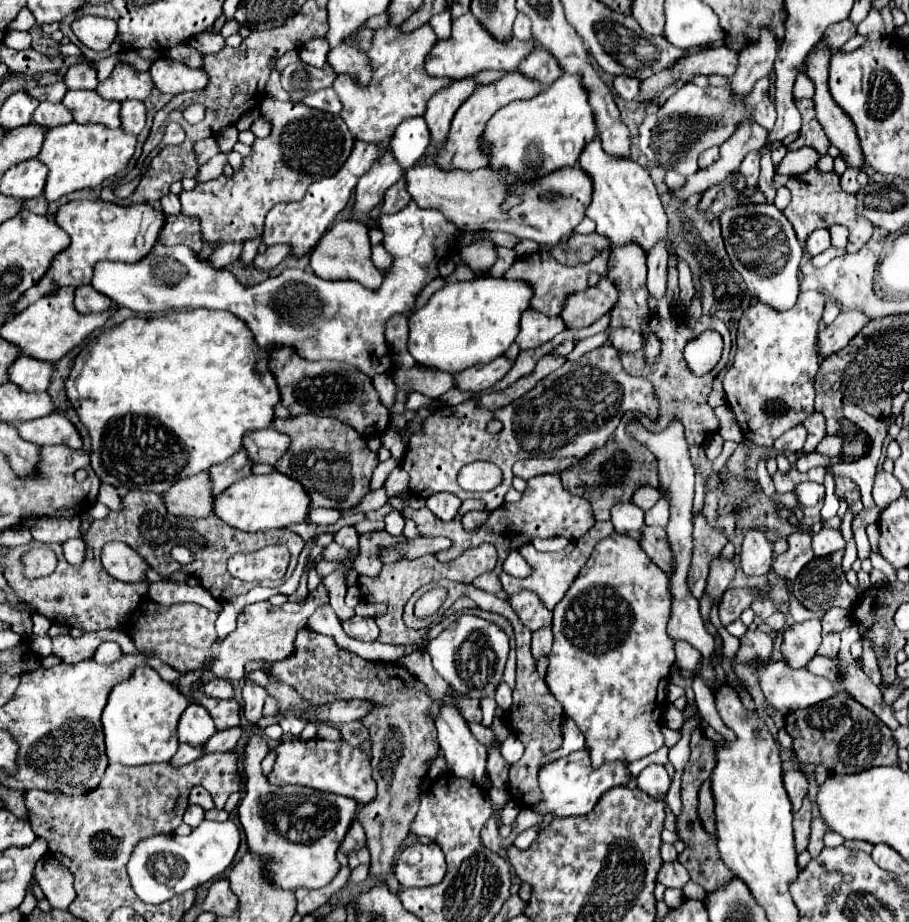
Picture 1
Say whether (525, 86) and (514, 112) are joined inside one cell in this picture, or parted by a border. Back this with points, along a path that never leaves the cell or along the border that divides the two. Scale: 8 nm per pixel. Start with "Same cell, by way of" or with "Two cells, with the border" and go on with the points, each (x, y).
Two cells, with the border (485, 144), (483, 143), (483, 138), (487, 123), (499, 109), (516, 100), (536, 97), (542, 90)

